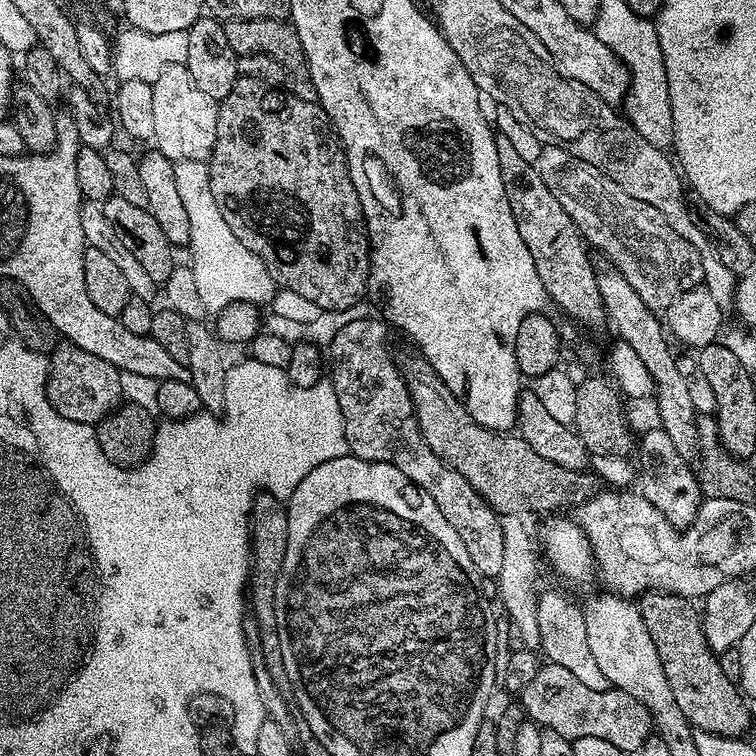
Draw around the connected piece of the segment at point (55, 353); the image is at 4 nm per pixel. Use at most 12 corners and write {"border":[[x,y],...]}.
{"border":[[60,342],[46,395],[70,422],[95,426],[121,407],[121,371]]}

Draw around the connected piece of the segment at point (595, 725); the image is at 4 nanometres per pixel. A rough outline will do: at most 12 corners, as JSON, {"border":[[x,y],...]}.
{"border":[[545,663],[518,693],[531,723],[636,754],[650,735],[638,698],[590,690]]}

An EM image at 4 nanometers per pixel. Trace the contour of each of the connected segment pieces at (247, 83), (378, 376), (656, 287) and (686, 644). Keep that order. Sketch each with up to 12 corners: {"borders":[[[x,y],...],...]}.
{"borders":[[[237,75],[206,163],[234,238],[325,312],[370,245],[315,99]],[[389,325],[326,345],[348,451],[434,498],[478,575],[499,578],[501,517],[420,437]],[[594,166],[534,167],[584,240],[663,313],[703,285],[698,250]],[[672,592],[639,601],[693,729],[740,738],[745,697]]]}

